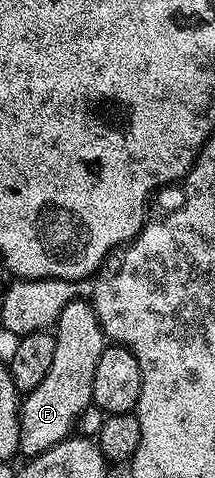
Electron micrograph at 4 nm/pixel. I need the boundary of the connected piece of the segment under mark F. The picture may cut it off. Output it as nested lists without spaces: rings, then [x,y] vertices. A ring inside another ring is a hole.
[[[79,300],[68,304],[64,312],[60,312],[52,333],[56,340],[56,353],[52,365],[44,380],[36,384],[21,399],[18,415],[20,416],[21,457],[29,460],[43,454],[48,448],[60,444],[65,438],[71,437],[70,430],[79,425],[80,419],[91,409],[92,379],[96,377],[96,364],[100,364],[102,351],[108,345],[108,339],[102,333],[102,325],[96,316],[93,305],[89,301]]]

